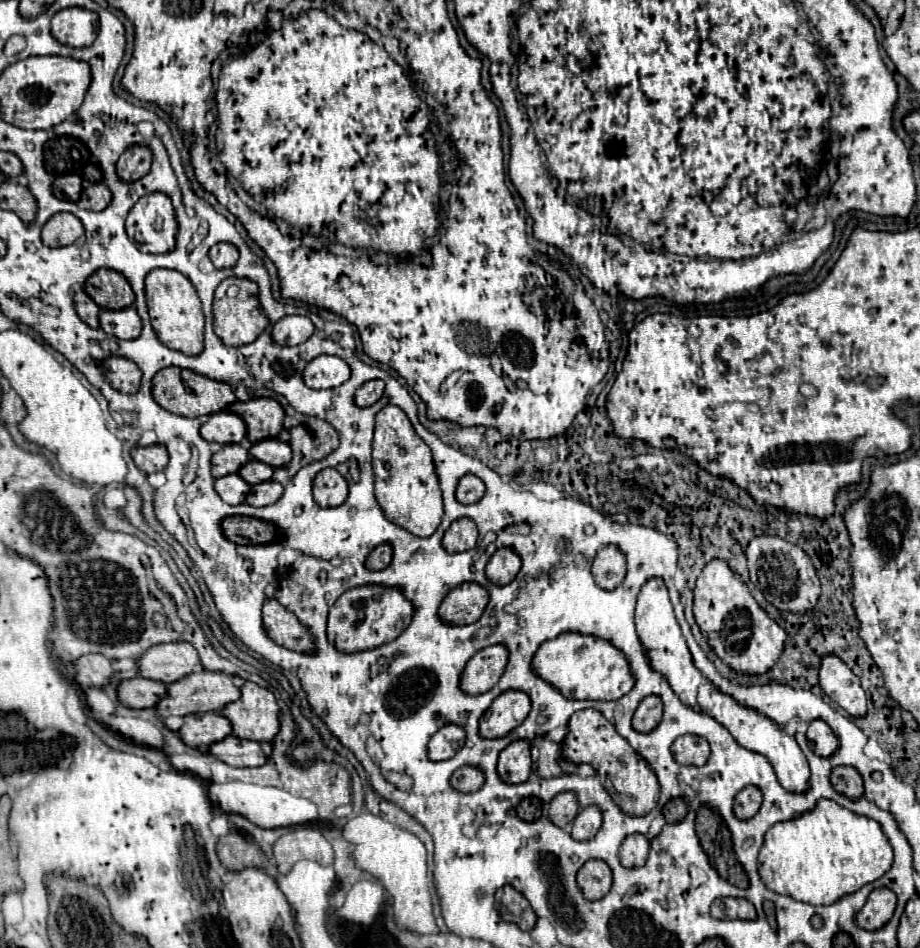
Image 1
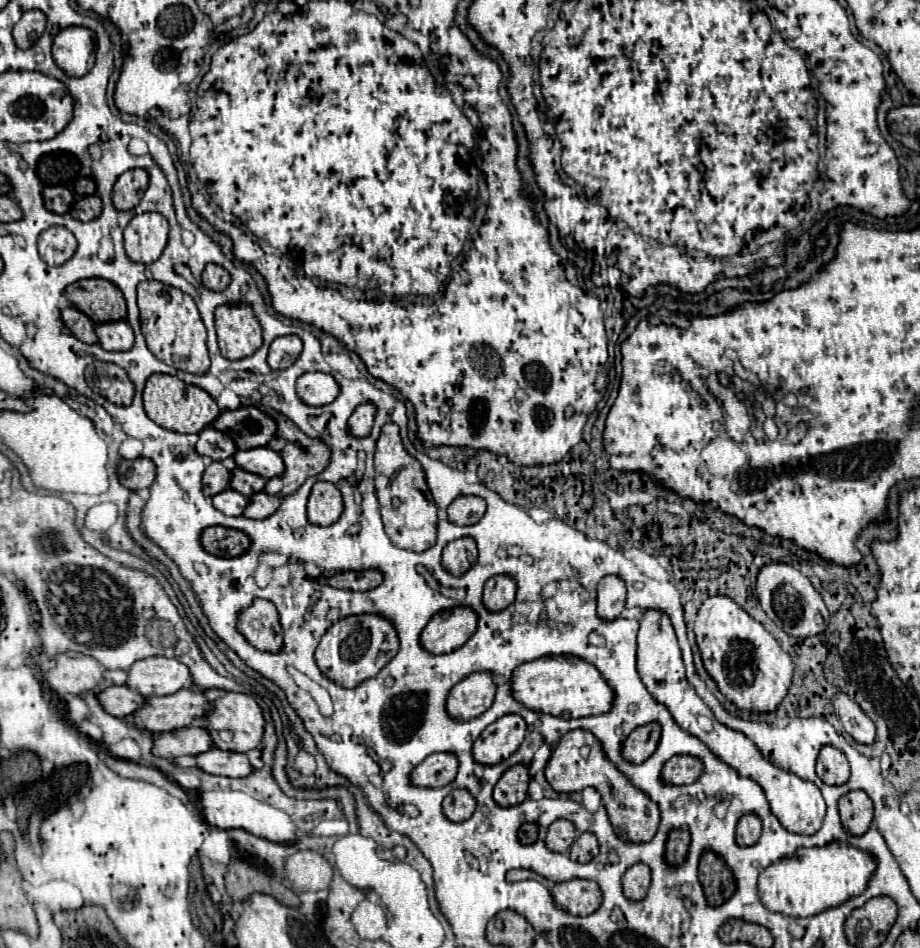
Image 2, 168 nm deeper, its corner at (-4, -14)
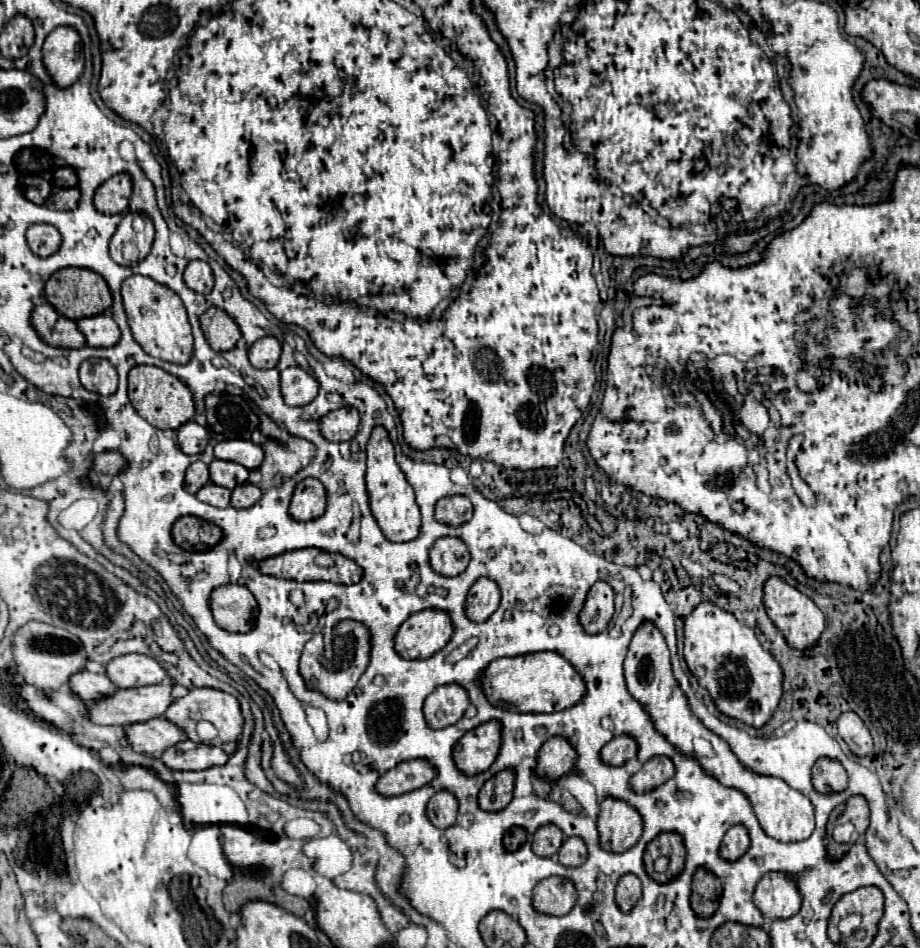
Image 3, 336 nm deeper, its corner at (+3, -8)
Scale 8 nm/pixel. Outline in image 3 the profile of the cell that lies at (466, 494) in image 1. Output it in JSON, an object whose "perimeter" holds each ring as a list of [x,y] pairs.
{"perimeter":[[[454,495],[454,497],[444,497],[436,503],[436,513],[434,517],[444,523],[444,525],[462,525],[472,519],[472,503],[468,497]]]}

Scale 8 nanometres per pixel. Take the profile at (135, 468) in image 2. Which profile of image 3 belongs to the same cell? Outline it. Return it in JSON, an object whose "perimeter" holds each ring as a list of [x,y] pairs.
{"perimeter":[[[104,451],[94,455],[94,465],[90,467],[90,485],[98,489],[108,489],[112,477],[124,467],[126,461],[118,451]]]}

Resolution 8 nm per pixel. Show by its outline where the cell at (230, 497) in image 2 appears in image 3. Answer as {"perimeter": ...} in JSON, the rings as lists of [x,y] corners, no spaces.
{"perimeter":[[[206,483],[198,493],[196,497],[202,501],[202,503],[208,503],[208,505],[214,505],[214,507],[228,507],[230,505],[230,489],[226,487],[220,487],[220,485],[214,485],[214,483]]]}

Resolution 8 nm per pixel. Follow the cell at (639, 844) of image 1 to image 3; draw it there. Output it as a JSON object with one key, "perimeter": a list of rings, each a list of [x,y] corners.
{"perimeter":[[[624,875],[616,885],[616,903],[620,911],[628,913],[642,897],[642,885],[636,875]]]}

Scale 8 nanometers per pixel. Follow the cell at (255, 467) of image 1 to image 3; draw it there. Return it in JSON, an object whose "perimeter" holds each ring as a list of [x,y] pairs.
{"perimeter":[[[216,459],[208,465],[208,469],[210,469],[210,481],[226,489],[234,489],[236,485],[242,485],[248,481],[248,469],[234,461]]]}

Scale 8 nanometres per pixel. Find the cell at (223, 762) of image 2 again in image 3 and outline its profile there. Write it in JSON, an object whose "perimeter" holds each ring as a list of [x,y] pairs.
{"perimeter":[[[186,739],[166,749],[160,759],[172,771],[202,771],[214,765],[224,765],[228,761],[228,753],[224,753],[220,747]]]}

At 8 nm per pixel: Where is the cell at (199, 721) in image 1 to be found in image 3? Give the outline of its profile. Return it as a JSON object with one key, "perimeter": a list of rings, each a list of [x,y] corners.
{"perimeter":[[[156,717],[144,723],[134,723],[124,727],[124,739],[136,753],[148,753],[152,757],[158,757],[168,747],[176,745],[178,741],[184,741],[186,735],[168,719]]]}

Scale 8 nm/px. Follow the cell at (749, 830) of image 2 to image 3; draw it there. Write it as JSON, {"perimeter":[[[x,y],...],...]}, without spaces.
{"perimeter":[[[734,825],[726,831],[726,835],[720,843],[718,855],[726,861],[738,861],[748,851],[748,847],[750,847],[748,831],[742,825]]]}

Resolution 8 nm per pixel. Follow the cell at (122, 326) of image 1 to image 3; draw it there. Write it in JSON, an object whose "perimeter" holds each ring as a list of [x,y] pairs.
{"perimeter":[[[94,315],[78,319],[78,329],[90,347],[114,347],[120,339],[120,329],[110,315]]]}

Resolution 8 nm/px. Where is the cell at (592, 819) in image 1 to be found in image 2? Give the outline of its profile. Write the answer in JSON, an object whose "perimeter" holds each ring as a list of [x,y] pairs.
{"perimeter":[[[581,833],[575,843],[571,845],[571,851],[569,851],[569,857],[573,861],[579,861],[579,863],[587,863],[591,859],[595,859],[599,855],[599,841],[593,833]]]}

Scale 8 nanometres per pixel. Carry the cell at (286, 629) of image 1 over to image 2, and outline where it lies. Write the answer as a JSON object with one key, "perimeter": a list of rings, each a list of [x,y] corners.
{"perimeter":[[[255,599],[247,609],[243,609],[239,613],[237,627],[259,651],[277,653],[283,649],[283,627],[279,623],[279,613],[267,599]]]}

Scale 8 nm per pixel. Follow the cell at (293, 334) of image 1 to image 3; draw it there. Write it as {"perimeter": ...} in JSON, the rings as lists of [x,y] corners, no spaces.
{"perimeter":[[[262,337],[248,349],[250,365],[256,369],[272,369],[282,353],[282,343],[276,337]]]}

